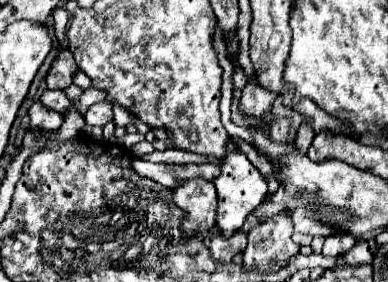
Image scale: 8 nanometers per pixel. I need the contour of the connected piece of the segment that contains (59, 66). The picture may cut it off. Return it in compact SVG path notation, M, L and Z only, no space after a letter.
M61 50L59 56L55 58L47 78L45 78L45 84L49 90L63 90L67 88L71 82L73 82L73 76L77 72L77 64L73 60L73 54L71 50Z

